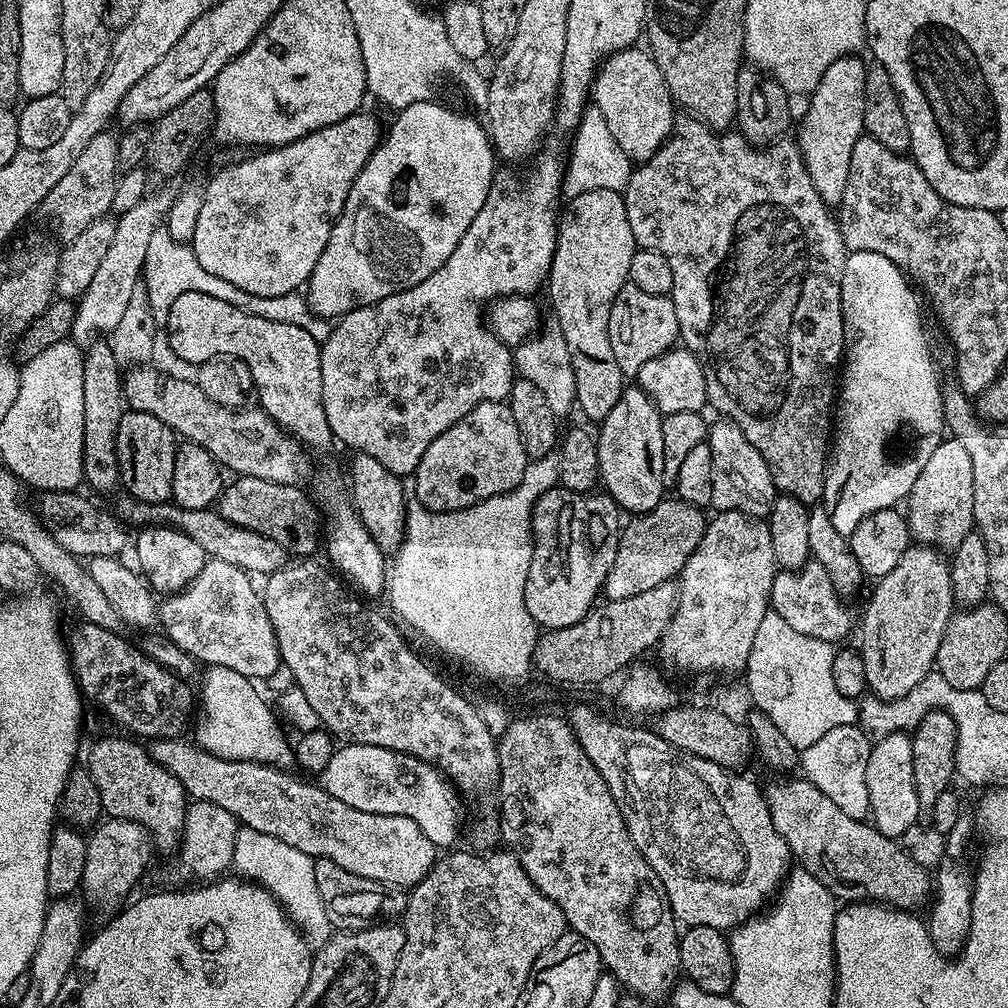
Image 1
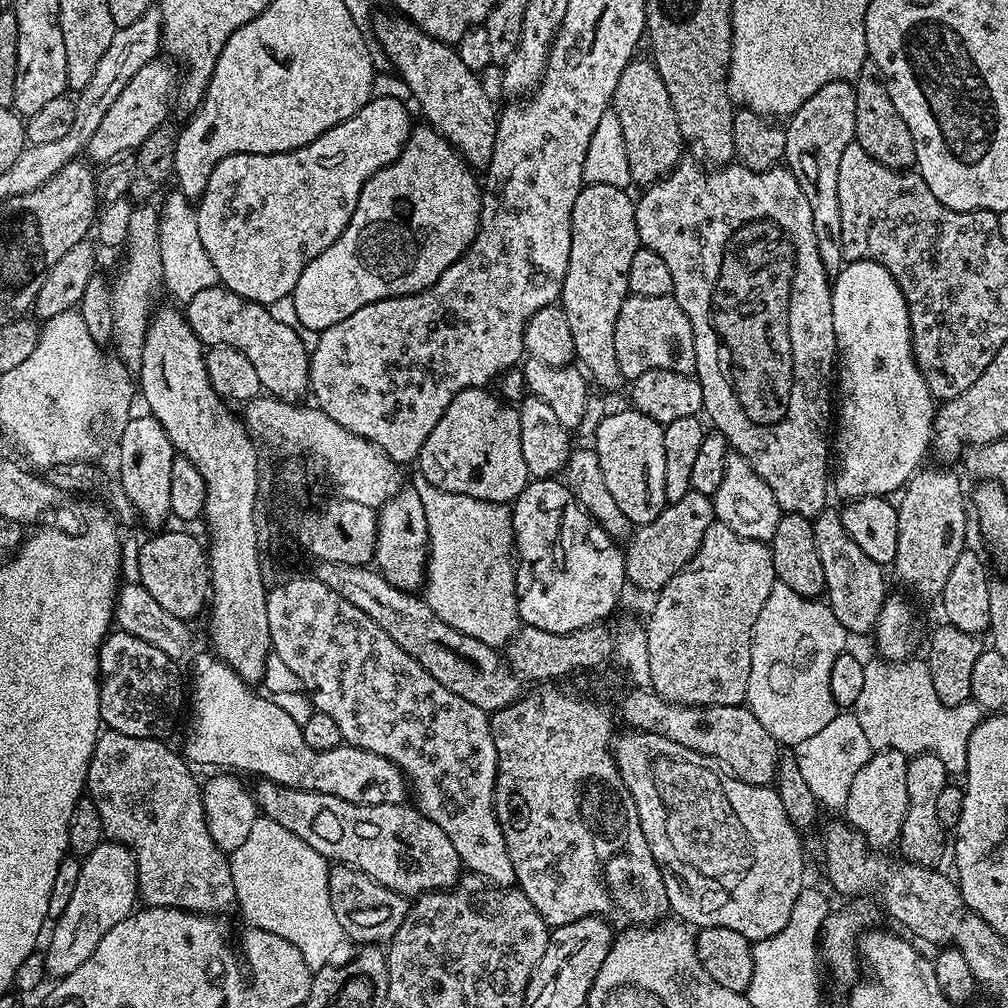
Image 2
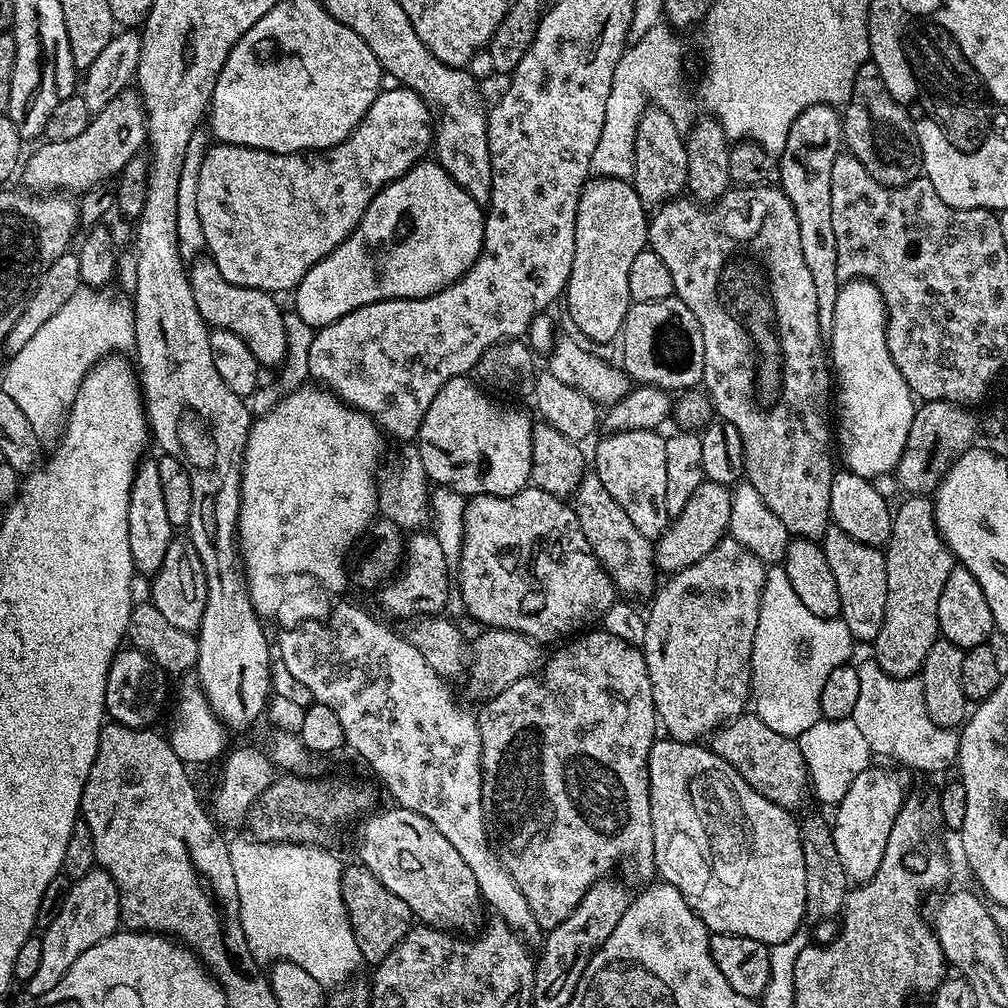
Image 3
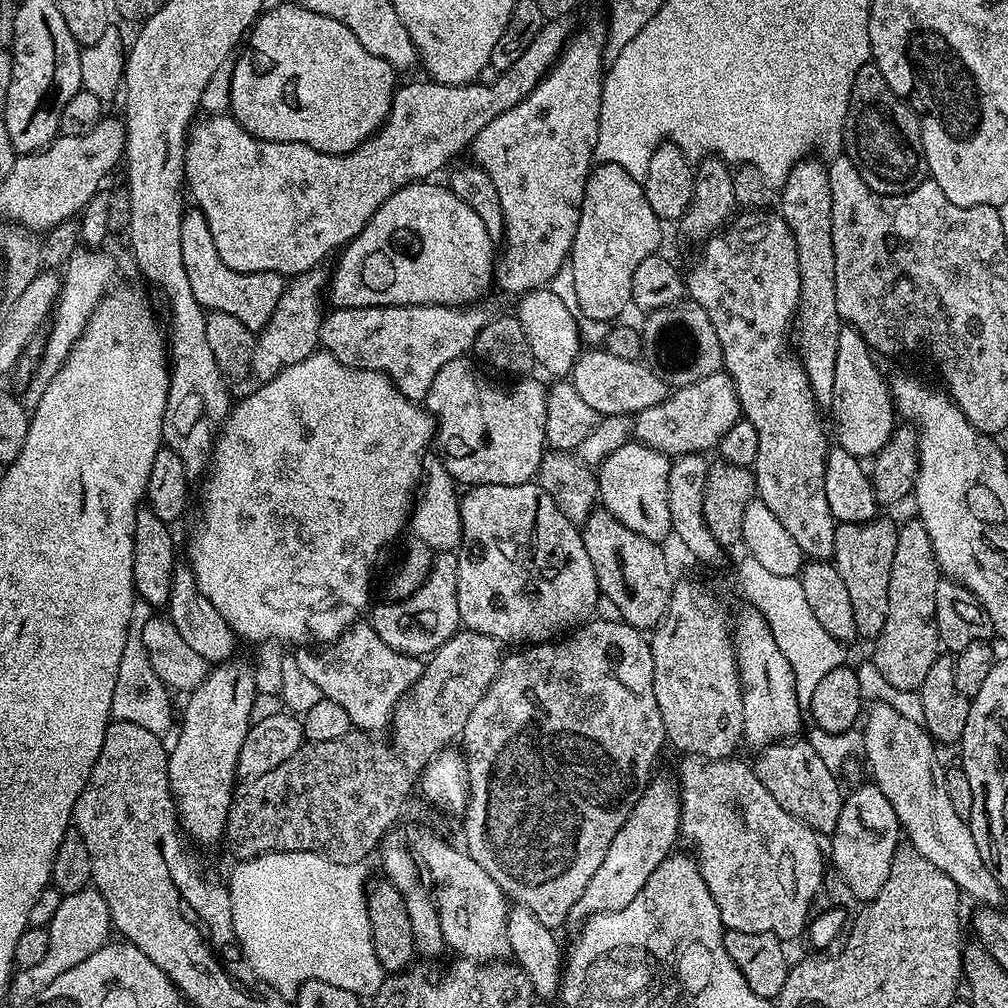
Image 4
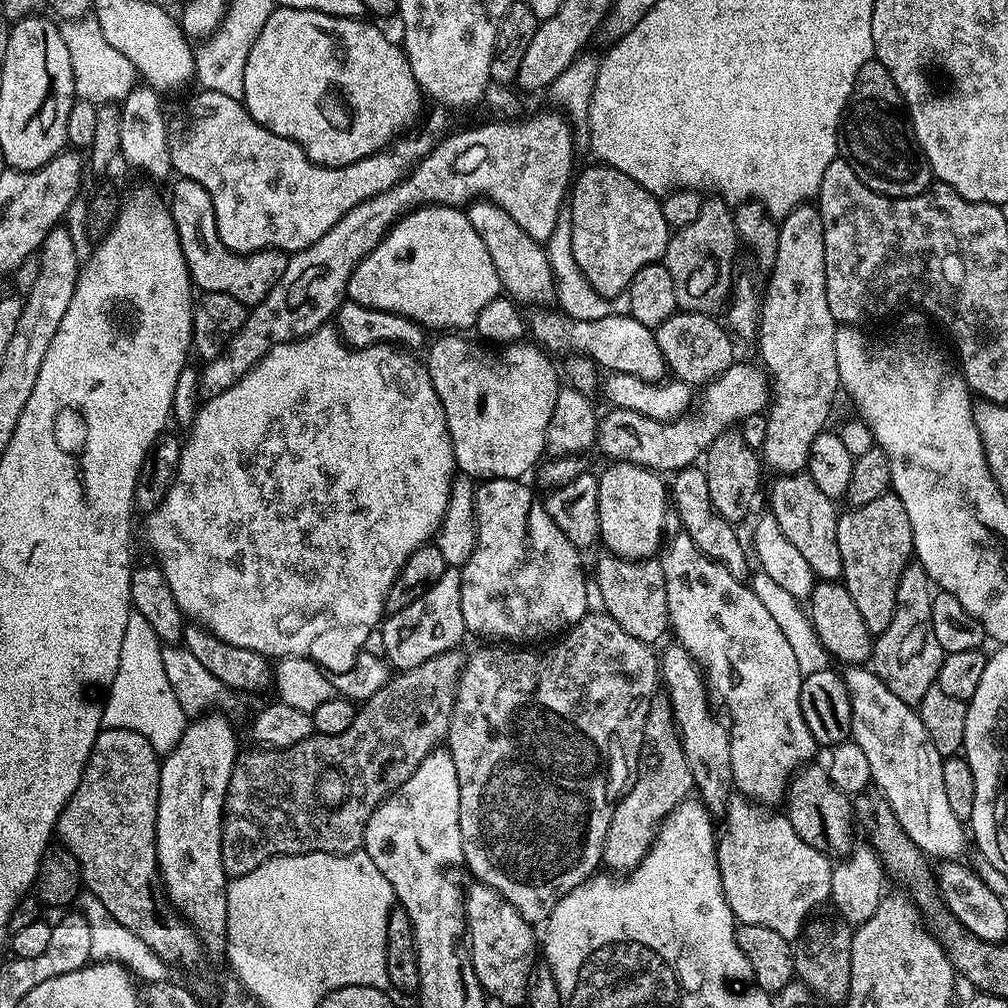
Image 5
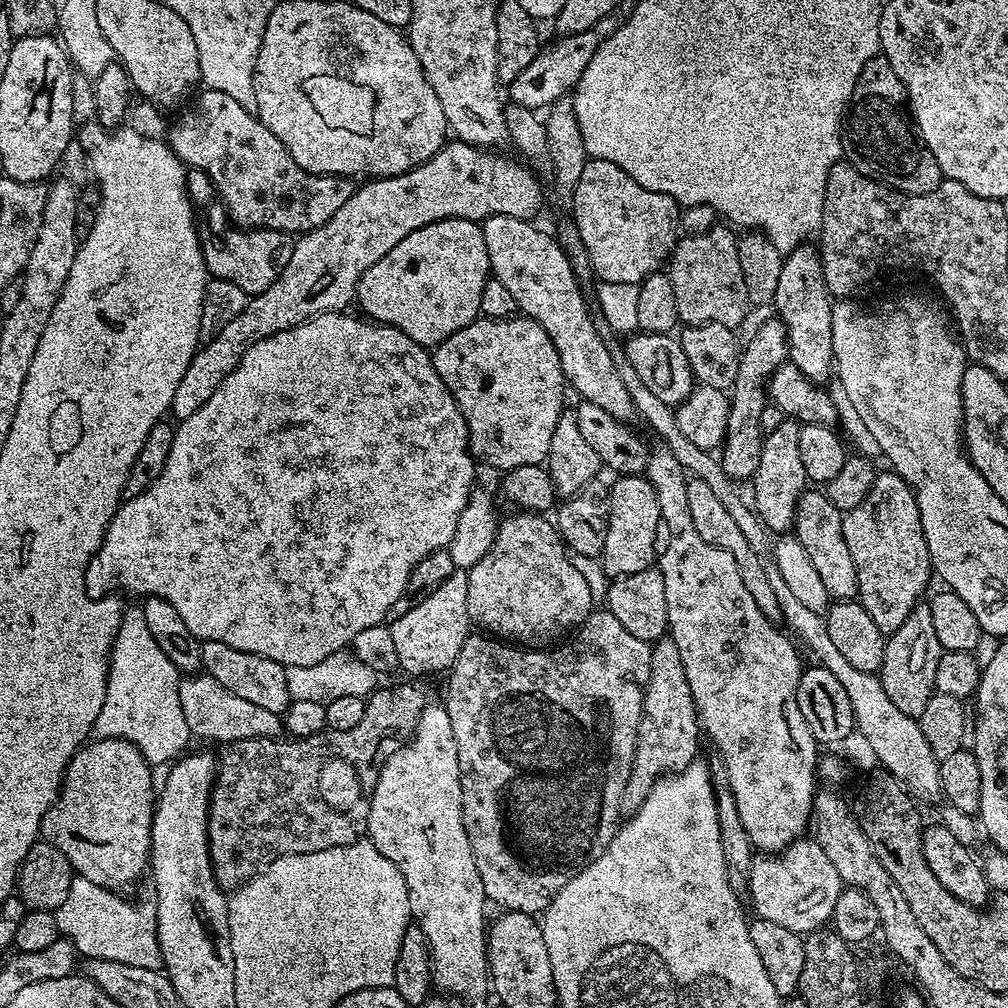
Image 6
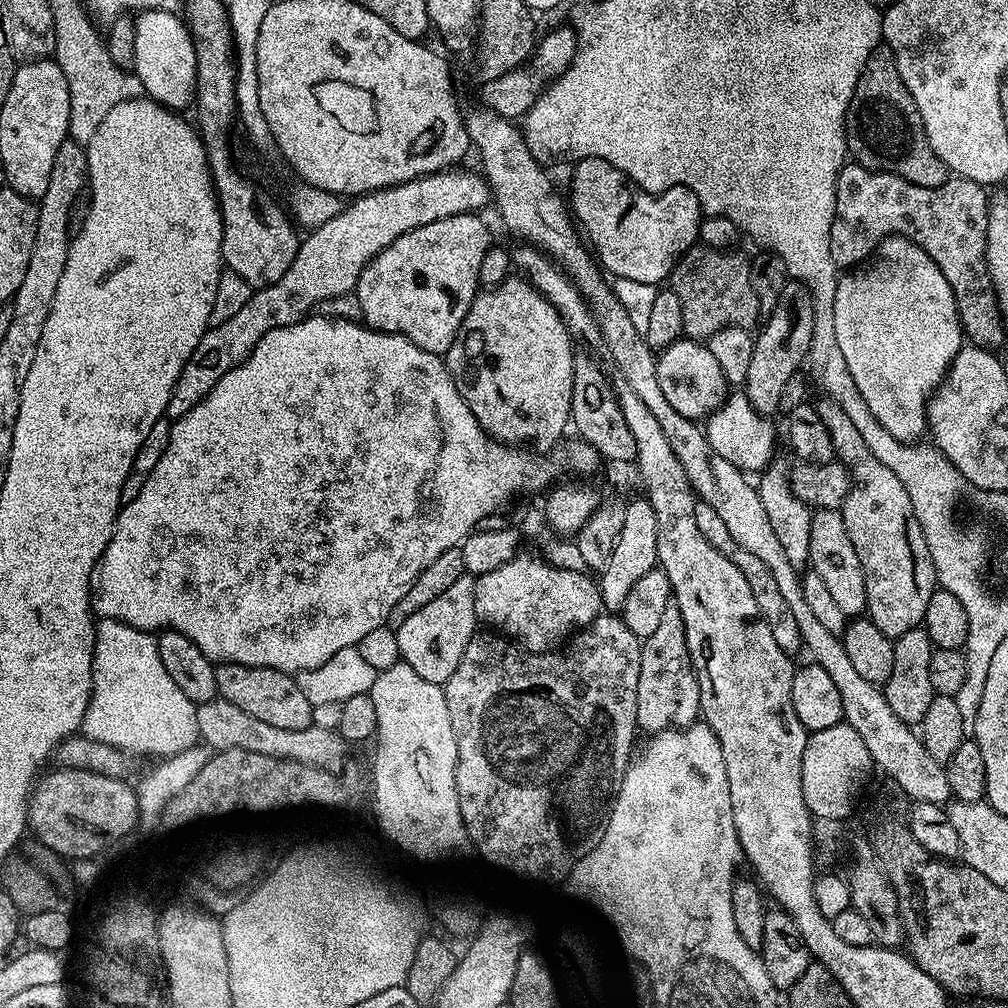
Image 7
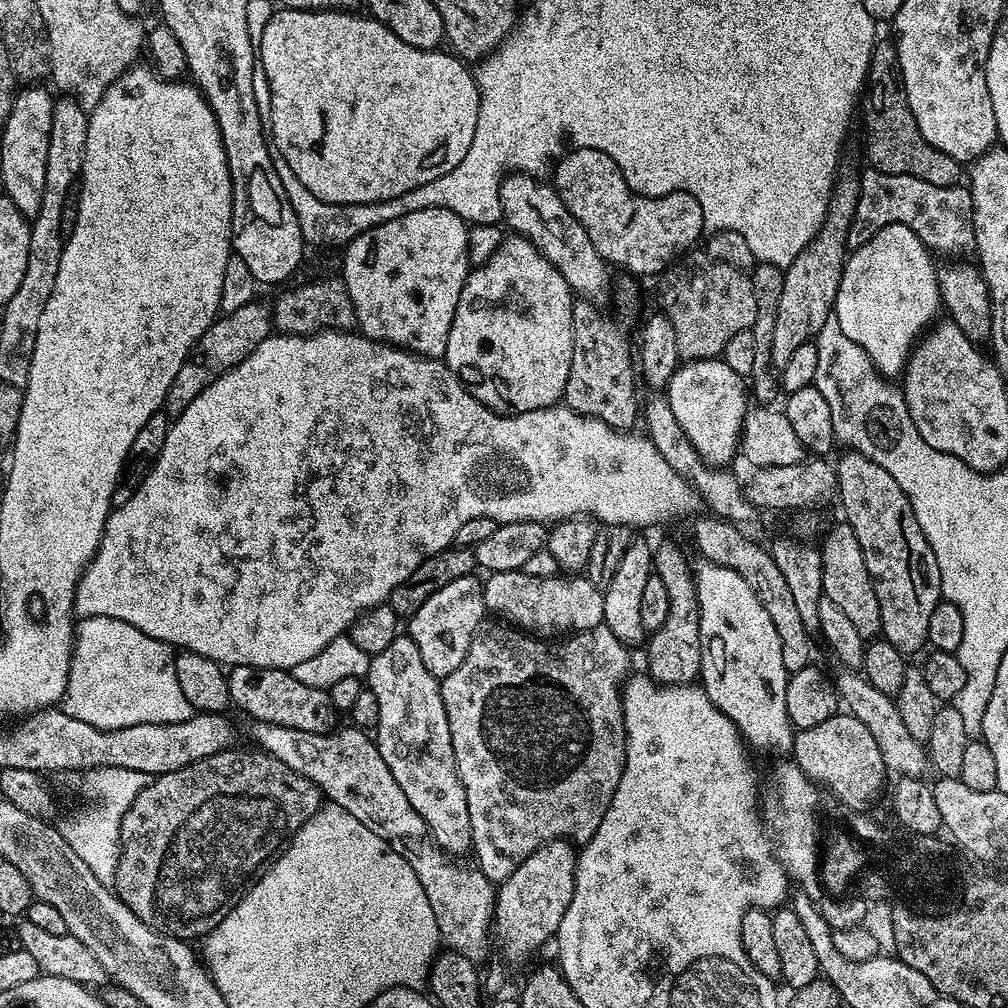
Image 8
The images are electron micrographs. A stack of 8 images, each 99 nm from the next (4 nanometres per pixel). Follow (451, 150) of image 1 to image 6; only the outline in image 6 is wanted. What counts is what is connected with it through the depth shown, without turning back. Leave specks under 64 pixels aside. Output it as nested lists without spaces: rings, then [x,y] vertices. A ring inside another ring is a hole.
[[[436,220],[426,226],[406,234],[386,258],[378,258],[366,274],[356,284],[355,303],[369,321],[381,326],[397,328],[406,334],[416,344],[423,348],[434,350],[450,334],[462,330],[467,324],[472,324],[481,315],[480,303],[482,290],[490,277],[486,242],[482,238],[482,230],[477,221],[472,220]]]

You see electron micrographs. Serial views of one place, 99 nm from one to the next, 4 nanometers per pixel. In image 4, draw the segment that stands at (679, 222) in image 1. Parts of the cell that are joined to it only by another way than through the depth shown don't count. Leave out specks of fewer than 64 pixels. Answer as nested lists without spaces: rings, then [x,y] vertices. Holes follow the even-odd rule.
[[[744,210],[739,213],[723,230],[711,235],[703,241],[700,257],[692,264],[692,269],[686,272],[686,292],[691,299],[710,314],[710,322],[714,322],[714,334],[718,334],[718,342],[722,346],[722,358],[724,359],[722,368],[727,372],[734,384],[734,390],[738,394],[738,402],[743,419],[750,422],[757,431],[757,458],[754,463],[754,475],[756,477],[756,496],[762,502],[766,502],[766,507],[774,513],[774,518],[782,522],[782,527],[789,532],[790,538],[798,542],[800,549],[804,551],[808,560],[827,560],[831,561],[834,556],[834,538],[836,537],[837,521],[830,514],[830,502],[826,502],[826,468],[824,457],[828,454],[830,440],[824,437],[824,428],[820,425],[820,416],[815,396],[812,395],[812,387],[808,382],[808,376],[804,372],[804,367],[800,365],[800,357],[790,347],[790,329],[794,324],[796,308],[800,305],[800,271],[797,268],[798,258],[794,240],[786,222],[781,218],[779,211],[776,210]]]

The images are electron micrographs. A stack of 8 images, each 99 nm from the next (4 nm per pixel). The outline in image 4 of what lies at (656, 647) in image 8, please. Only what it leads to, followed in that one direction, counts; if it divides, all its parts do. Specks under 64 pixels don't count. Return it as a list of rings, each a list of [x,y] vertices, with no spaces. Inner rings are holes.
[[[653,775],[644,791],[641,792],[631,814],[626,818],[622,830],[614,834],[614,842],[610,842],[610,850],[606,850],[606,858],[602,858],[602,866],[594,870],[590,882],[586,882],[586,890],[574,902],[568,915],[569,921],[583,922],[599,912],[617,912],[622,906],[628,906],[638,896],[638,890],[646,886],[650,874],[658,870],[660,863],[667,856],[673,855],[676,836],[681,835],[680,813],[682,797],[675,779],[668,776]]]

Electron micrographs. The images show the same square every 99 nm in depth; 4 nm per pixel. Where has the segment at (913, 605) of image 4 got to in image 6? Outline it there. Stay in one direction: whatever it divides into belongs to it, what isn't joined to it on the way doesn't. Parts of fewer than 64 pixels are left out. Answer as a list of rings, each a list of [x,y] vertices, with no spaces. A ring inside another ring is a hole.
[[[921,602],[914,610],[910,610],[910,618],[906,618],[906,622],[902,622],[902,626],[898,626],[898,630],[891,632],[885,639],[878,677],[887,697],[903,714],[919,718],[922,710],[926,710],[926,702],[930,702],[933,692],[936,691],[934,677],[941,651],[927,602]]]

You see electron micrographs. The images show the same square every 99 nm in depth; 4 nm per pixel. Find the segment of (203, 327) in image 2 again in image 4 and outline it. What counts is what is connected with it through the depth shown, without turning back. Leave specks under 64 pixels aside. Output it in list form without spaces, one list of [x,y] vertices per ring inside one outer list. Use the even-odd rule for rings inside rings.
[[[192,206],[182,218],[182,266],[186,266],[186,278],[190,278],[190,290],[194,290],[194,298],[208,312],[221,312],[238,318],[242,326],[246,326],[254,334],[265,328],[278,306],[278,298],[282,298],[285,277],[277,272],[239,272],[230,270],[222,258],[218,258],[218,250],[214,246],[214,238],[210,238],[210,226],[199,208]]]

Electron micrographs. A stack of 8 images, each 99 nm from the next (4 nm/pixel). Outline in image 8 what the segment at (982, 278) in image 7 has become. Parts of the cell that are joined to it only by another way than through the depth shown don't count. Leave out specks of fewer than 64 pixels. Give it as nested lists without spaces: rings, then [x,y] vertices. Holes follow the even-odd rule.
[[[873,168],[859,173],[860,193],[858,204],[855,207],[855,218],[852,219],[850,230],[847,232],[847,242],[851,249],[857,249],[870,240],[880,229],[892,224],[905,224],[918,234],[918,238],[933,253],[939,252],[969,252],[976,246],[974,238],[974,226],[972,225],[972,195],[963,185],[950,187],[933,186],[930,182],[924,182],[913,175],[886,174]]]

